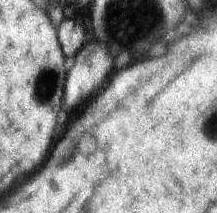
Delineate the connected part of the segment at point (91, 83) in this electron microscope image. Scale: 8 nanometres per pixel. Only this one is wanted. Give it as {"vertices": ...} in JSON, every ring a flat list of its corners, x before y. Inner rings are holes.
{"vertices":[[93,40,85,42,85,46,75,54,75,62,67,72,67,86,63,92,63,100,67,110,77,114,77,108,83,104,87,96,91,96,107,78,113,54,105,46,105,42]]}

